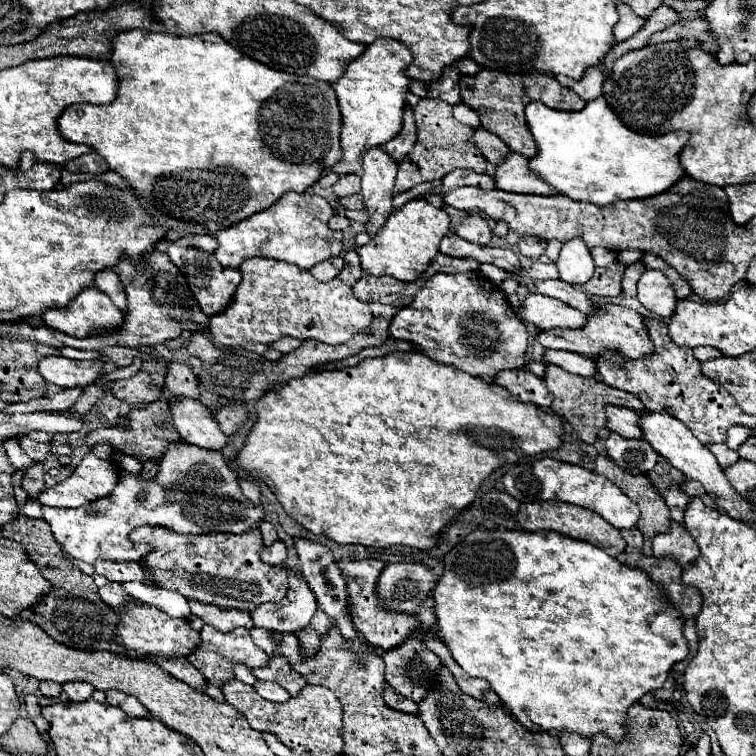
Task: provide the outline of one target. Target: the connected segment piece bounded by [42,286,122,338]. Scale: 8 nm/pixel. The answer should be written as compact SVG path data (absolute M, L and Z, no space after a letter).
M96 286L80 290L80 294L64 308L42 312L42 322L64 334L84 338L94 328L114 328L122 322L122 312Z

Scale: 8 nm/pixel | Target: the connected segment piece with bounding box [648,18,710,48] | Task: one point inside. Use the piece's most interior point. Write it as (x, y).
(698, 29)

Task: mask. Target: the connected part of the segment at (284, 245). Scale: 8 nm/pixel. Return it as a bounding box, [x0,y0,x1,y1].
[214,192,344,270]

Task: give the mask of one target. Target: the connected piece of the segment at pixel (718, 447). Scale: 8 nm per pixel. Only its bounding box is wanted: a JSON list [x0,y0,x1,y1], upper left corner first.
[708,444,740,468]

